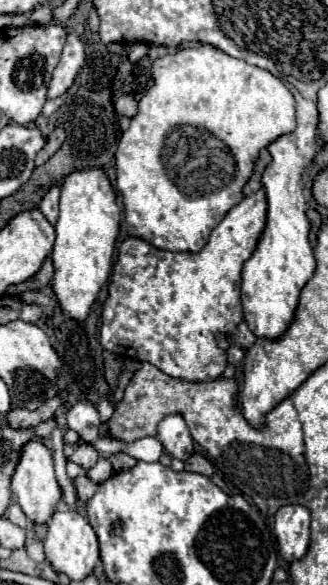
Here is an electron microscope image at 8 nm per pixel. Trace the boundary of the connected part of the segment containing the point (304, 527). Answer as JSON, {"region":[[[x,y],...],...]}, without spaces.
{"region":[[[284,505],[274,515],[274,533],[280,555],[290,563],[302,559],[310,543],[310,511],[302,505]]]}

